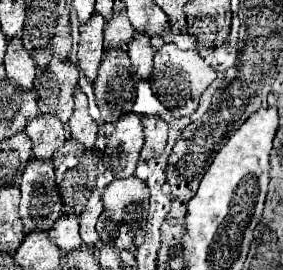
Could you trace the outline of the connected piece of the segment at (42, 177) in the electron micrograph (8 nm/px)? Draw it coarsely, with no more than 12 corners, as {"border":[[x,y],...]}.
{"border":[[30,159],[20,179],[26,231],[60,217],[52,161]]}

